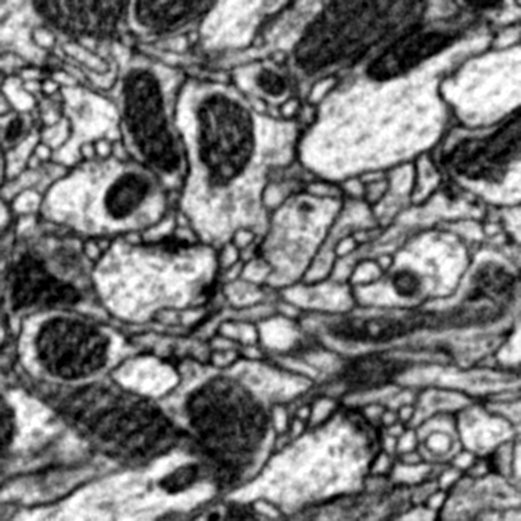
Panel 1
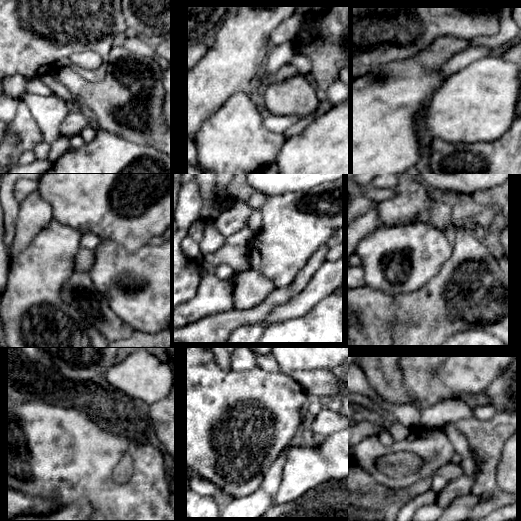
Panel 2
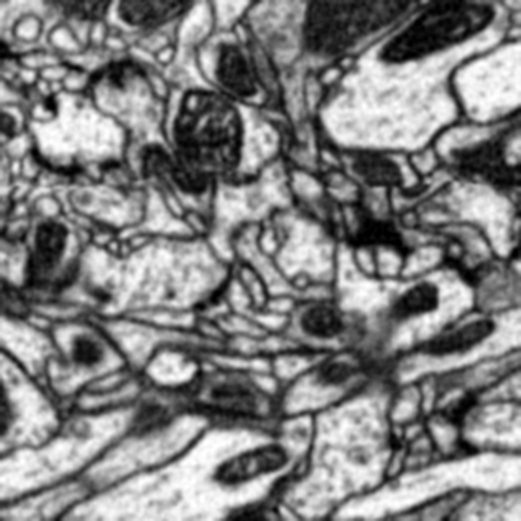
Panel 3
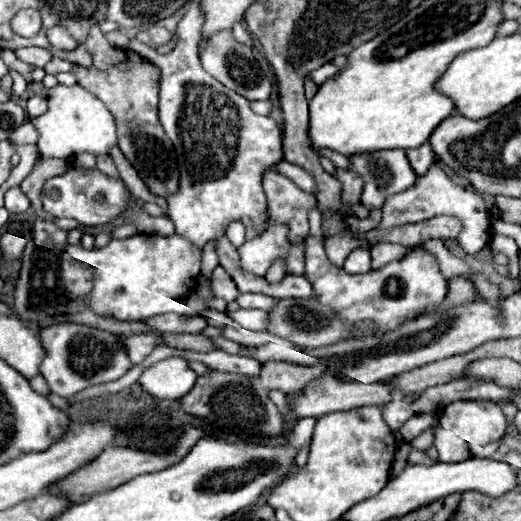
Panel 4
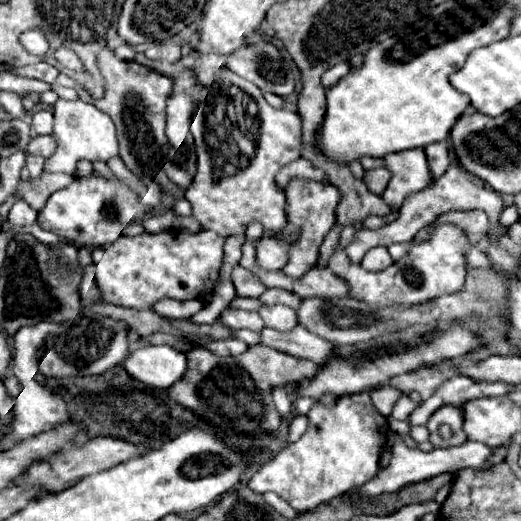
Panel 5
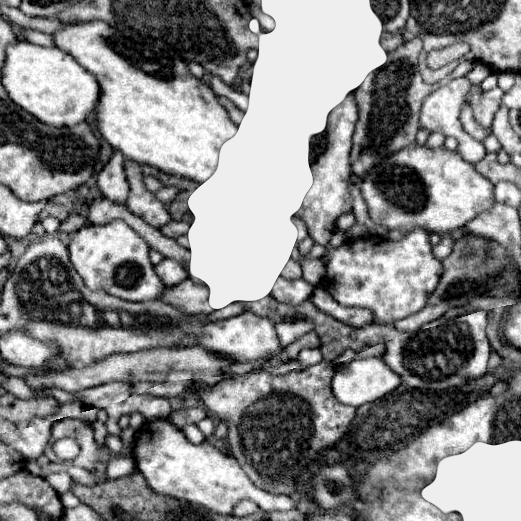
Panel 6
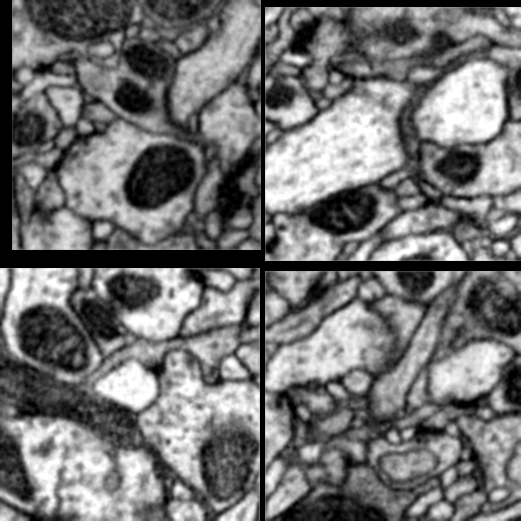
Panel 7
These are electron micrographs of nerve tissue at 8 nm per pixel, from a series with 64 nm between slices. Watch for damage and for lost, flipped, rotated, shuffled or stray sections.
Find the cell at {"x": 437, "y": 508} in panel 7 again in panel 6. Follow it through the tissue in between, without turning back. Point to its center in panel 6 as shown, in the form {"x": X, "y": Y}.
{"x": 81, "y": 517}

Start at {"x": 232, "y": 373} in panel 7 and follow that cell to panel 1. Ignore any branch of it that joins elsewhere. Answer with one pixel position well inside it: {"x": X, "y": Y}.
{"x": 220, "y": 360}

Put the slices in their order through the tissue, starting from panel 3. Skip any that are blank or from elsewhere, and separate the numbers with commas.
3, 4, 5, 1, 6, 2, 7

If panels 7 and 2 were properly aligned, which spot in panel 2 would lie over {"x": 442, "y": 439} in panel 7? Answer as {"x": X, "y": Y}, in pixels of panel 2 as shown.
{"x": 432, "y": 439}

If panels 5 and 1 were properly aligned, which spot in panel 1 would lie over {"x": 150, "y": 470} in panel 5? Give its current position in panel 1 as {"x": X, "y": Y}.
{"x": 143, "y": 480}

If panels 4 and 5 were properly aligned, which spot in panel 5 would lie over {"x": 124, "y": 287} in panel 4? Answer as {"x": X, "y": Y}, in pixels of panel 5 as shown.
{"x": 116, "y": 272}

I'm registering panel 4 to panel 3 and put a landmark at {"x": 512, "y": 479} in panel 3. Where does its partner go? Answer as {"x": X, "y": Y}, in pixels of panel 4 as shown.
{"x": 513, "y": 484}

